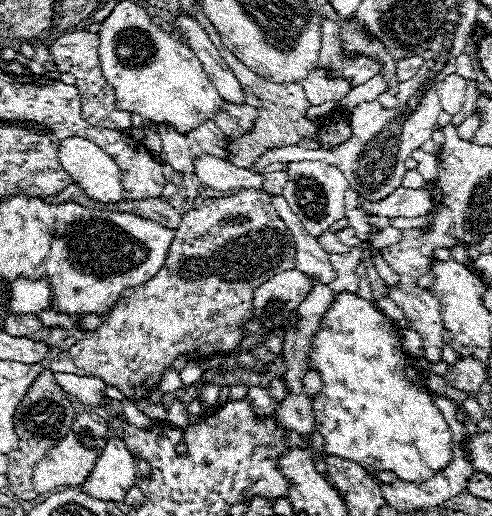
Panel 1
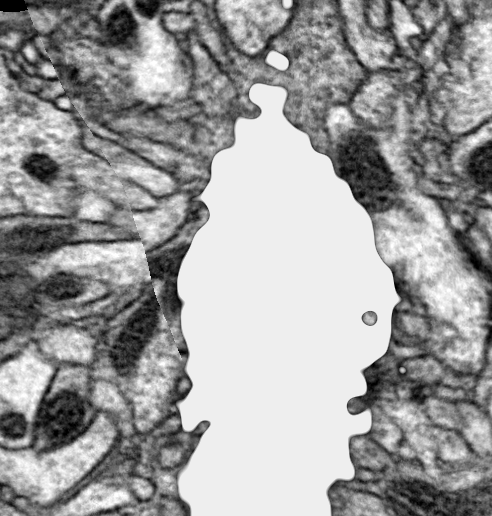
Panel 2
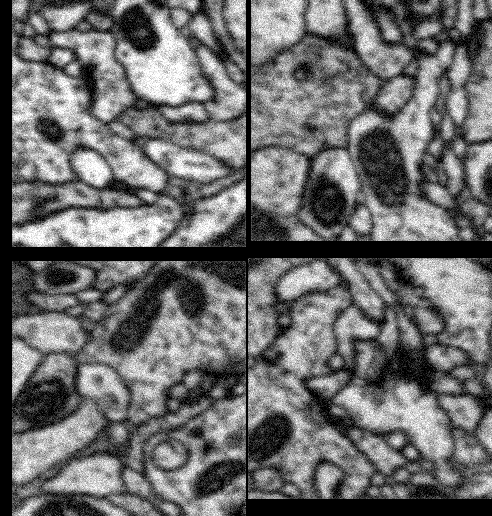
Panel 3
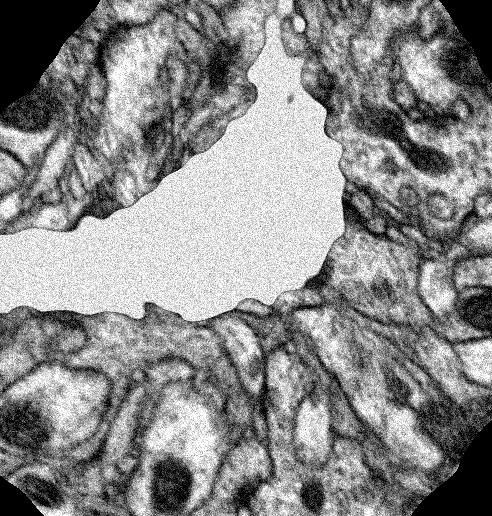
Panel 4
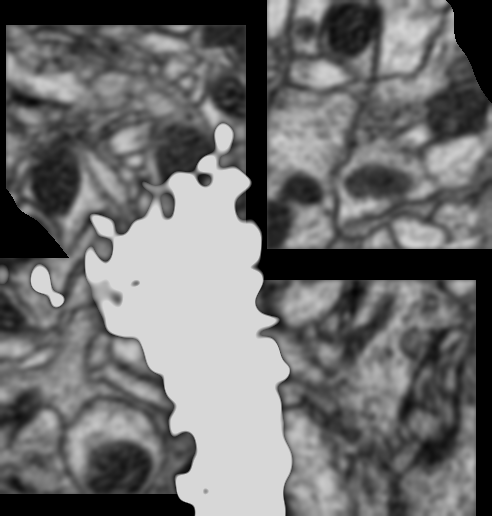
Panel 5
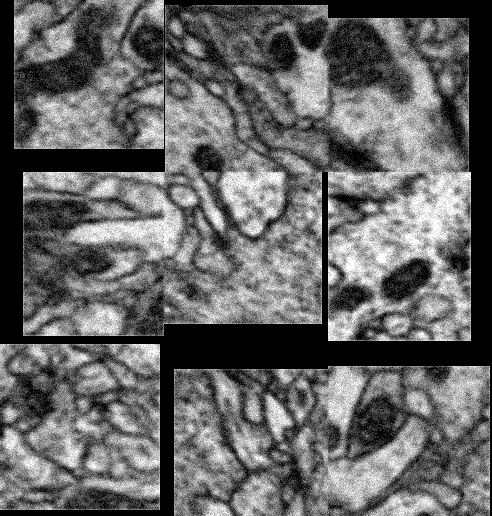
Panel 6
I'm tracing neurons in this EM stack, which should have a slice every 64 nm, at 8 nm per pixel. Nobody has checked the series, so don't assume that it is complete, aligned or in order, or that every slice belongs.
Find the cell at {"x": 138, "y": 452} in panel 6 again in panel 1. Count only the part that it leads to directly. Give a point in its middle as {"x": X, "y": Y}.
{"x": 482, "y": 486}

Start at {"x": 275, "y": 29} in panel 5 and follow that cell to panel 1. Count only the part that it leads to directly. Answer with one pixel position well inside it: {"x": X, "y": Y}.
{"x": 118, "y": 469}

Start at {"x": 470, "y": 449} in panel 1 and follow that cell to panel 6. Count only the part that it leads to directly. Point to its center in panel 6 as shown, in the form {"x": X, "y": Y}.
{"x": 116, "y": 415}

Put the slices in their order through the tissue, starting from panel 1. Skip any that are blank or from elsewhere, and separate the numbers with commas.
1, 5, 4, 3, 2, 6

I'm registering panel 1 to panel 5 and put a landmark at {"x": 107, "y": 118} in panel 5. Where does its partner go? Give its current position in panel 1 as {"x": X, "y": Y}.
{"x": 424, "y": 231}

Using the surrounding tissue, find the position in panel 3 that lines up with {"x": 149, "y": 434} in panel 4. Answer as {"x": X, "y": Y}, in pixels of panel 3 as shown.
{"x": 191, "y": 52}

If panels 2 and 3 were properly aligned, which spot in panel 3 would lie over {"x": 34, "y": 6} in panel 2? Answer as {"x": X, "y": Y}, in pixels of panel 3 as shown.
{"x": 54, "y": 3}

